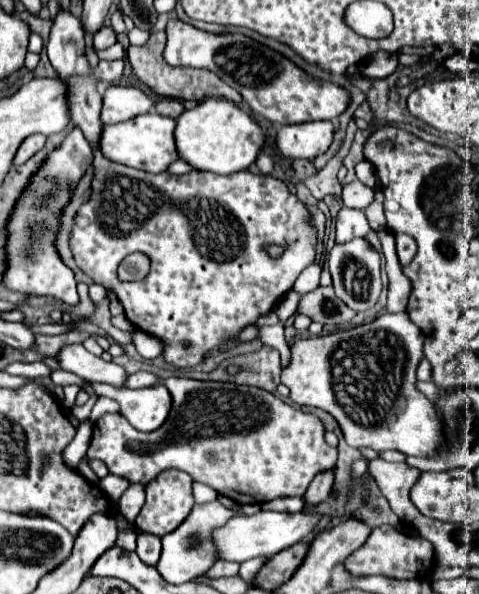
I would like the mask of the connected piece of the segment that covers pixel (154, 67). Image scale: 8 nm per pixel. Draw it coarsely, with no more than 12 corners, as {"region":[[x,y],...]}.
{"region":[[166,34],[130,46],[136,76],[178,100],[242,96],[204,68],[164,60]]}

